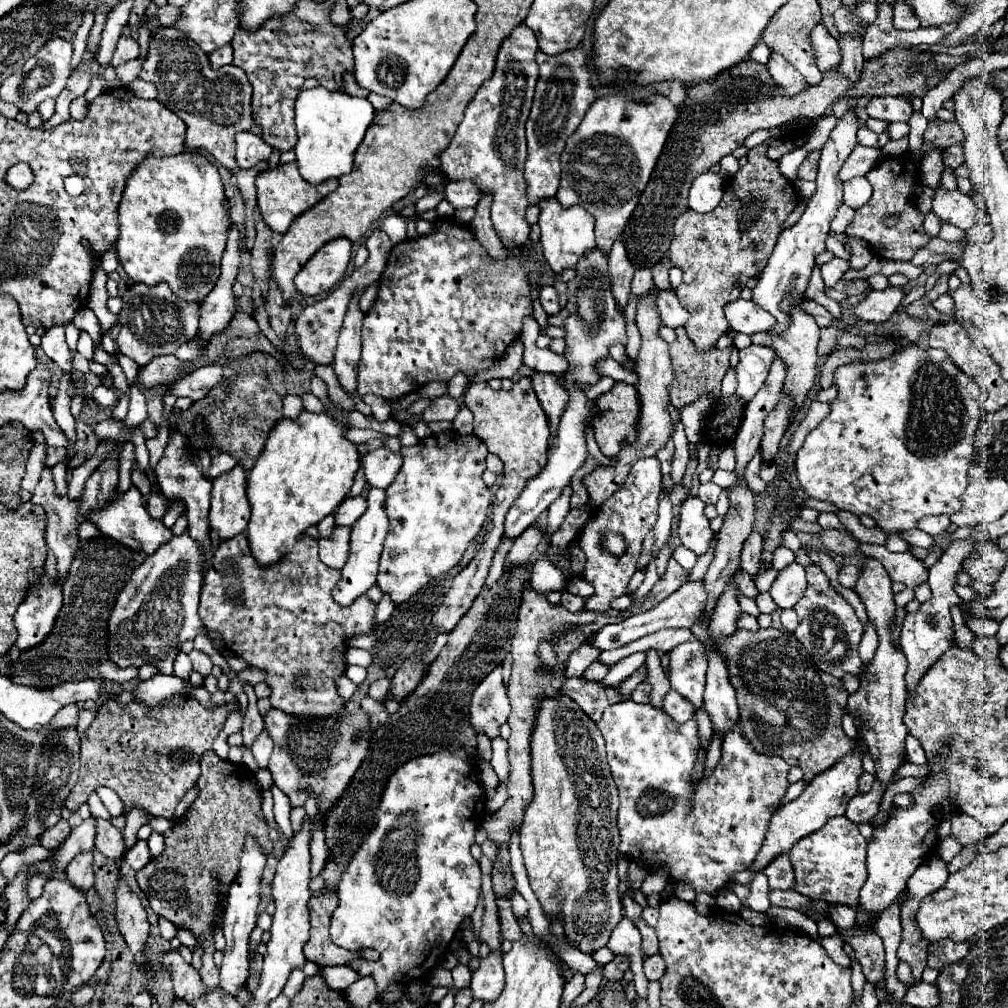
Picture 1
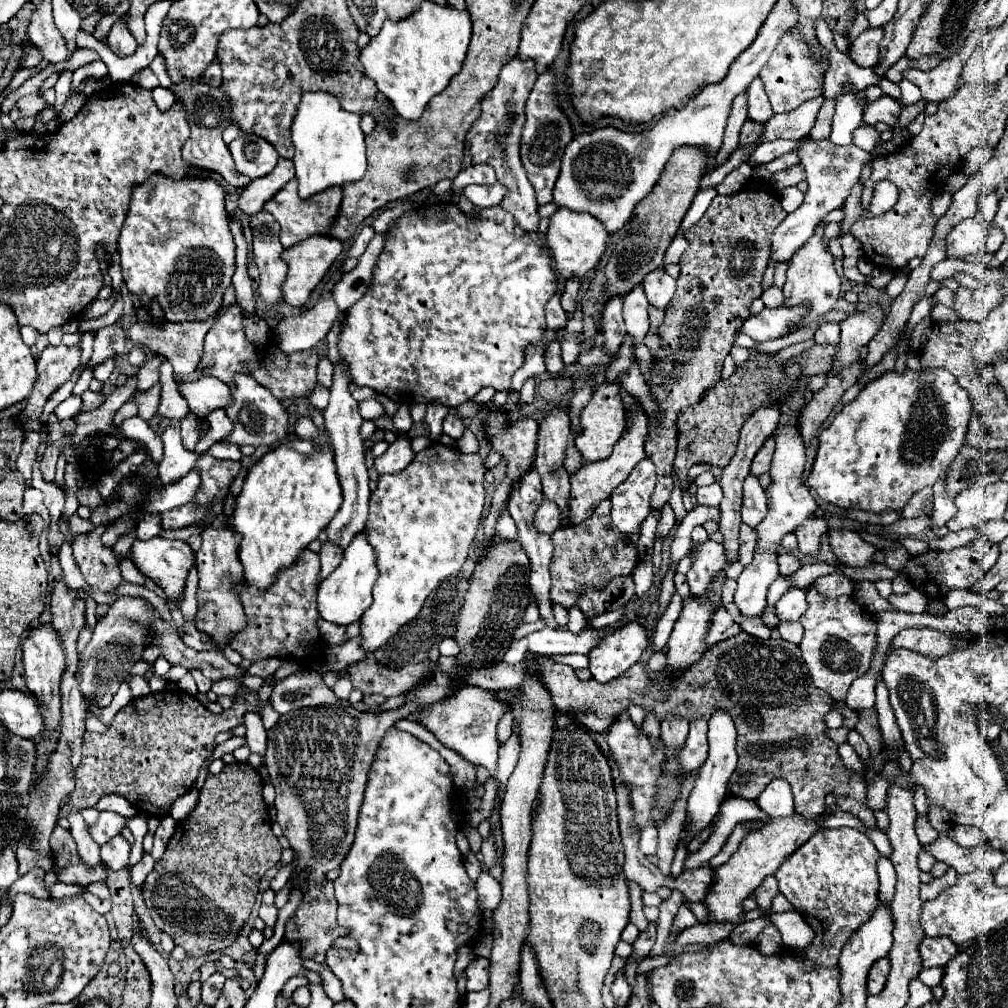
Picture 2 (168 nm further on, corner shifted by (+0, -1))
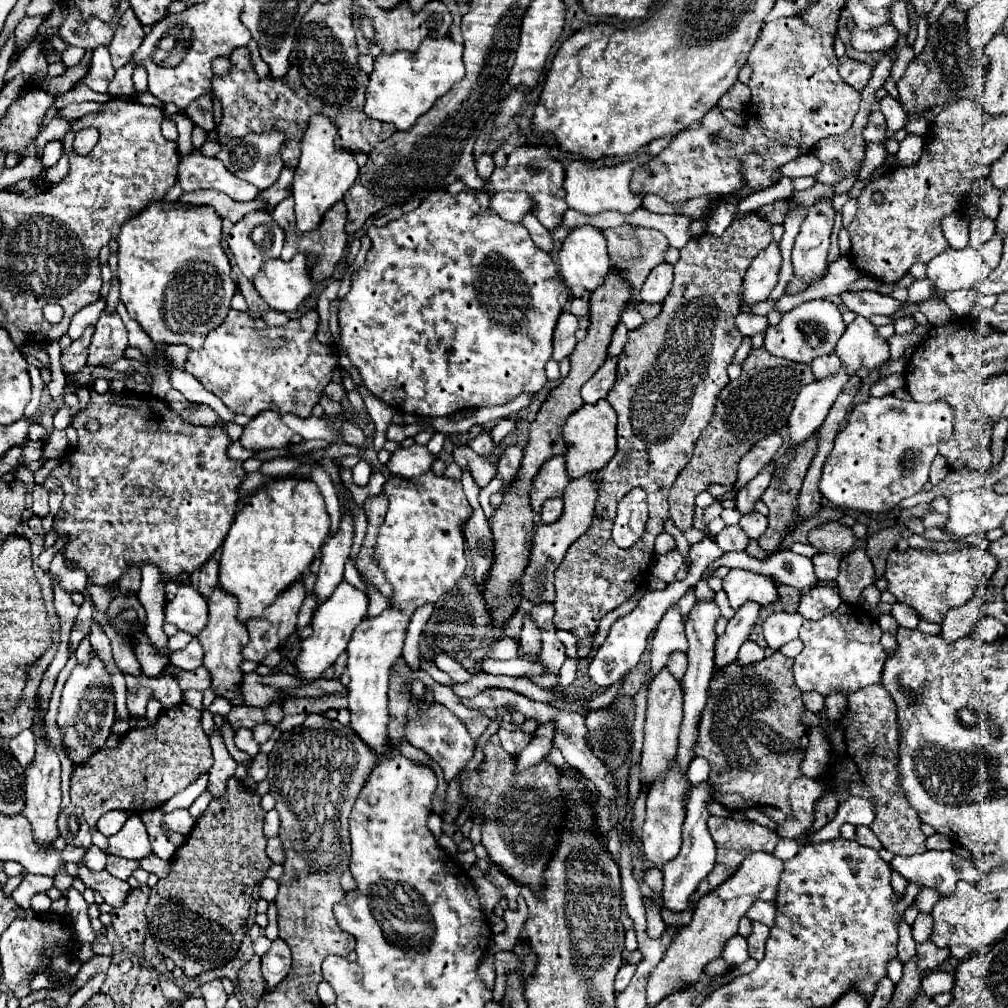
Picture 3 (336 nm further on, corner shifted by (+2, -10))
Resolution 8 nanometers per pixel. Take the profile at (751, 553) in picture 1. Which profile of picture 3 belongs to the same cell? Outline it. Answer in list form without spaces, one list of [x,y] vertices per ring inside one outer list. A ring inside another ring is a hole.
[[[726,526],[718,536],[716,544],[722,552],[736,552],[736,550],[746,550],[748,546],[748,536],[740,526]]]

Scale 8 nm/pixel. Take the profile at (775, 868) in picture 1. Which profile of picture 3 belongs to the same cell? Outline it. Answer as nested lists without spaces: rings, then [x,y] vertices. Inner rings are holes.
[[[752,922],[752,934],[748,936],[748,952],[752,958],[762,960],[764,958],[764,944],[770,936],[770,928],[762,922]]]

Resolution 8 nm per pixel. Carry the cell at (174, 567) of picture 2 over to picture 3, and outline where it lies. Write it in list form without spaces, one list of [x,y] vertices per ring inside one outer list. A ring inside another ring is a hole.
[[[190,578],[178,584],[178,592],[172,600],[164,600],[166,622],[196,636],[208,622],[208,606],[204,596],[192,586]]]

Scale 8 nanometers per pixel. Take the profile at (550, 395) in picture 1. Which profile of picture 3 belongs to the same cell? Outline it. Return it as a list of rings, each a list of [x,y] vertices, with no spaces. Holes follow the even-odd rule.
[[[552,456],[552,460],[546,460],[532,482],[532,490],[530,490],[532,510],[540,514],[544,500],[562,498],[562,492],[568,486],[568,482],[570,482],[570,476],[566,472],[564,456]]]

